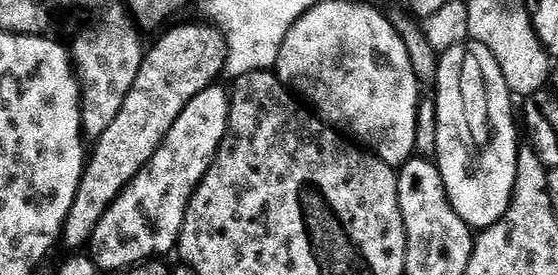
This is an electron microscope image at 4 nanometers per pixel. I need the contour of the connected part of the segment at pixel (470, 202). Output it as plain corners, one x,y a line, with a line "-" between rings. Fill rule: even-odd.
471,45
471,50
462,58
462,67
458,70
458,83
454,86
454,91
450,94
450,99
443,104
438,110
438,155
436,161
438,163
438,171
444,176
444,184
446,191
450,196
450,203
458,215
465,220
475,231
481,232
489,230
492,226
497,226
510,212
510,208
514,203
514,189
516,188
518,176
518,154
520,151
520,141
518,142
518,122
514,119
514,103
516,98
508,84
505,83
504,72
501,71
500,64
497,63
496,56
492,54
486,47
479,45

